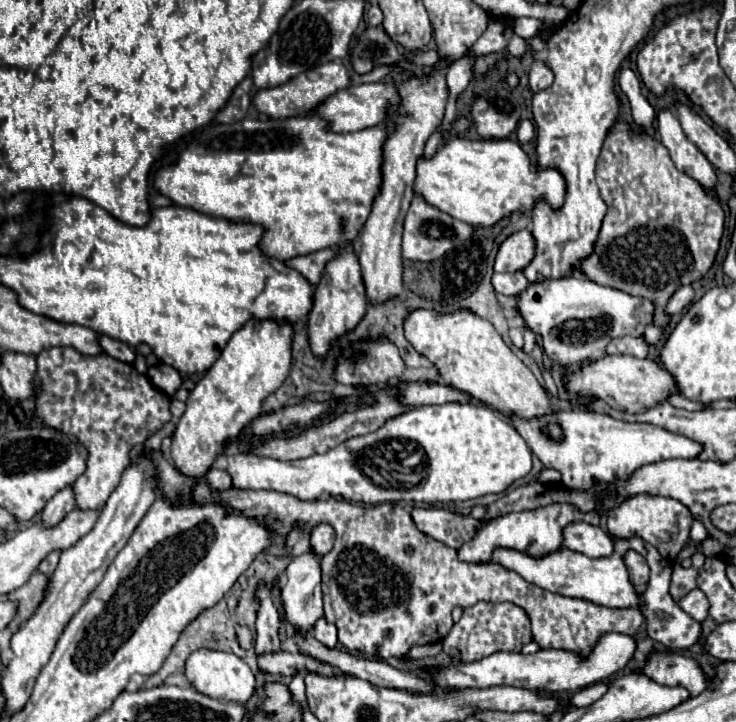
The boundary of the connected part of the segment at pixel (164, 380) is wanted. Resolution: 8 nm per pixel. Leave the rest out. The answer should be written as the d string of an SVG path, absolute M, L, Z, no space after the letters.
M156 364L156 366L152 366L152 368L148 370L148 378L150 378L150 382L152 382L158 390L162 390L166 396L172 396L172 394L180 388L180 384L182 384L180 374L178 374L172 366L166 366L166 364Z

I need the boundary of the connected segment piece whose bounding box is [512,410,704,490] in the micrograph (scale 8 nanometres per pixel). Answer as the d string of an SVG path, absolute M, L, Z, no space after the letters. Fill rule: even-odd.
M568 410L558 412L554 416L536 418L536 420L520 420L512 418L514 428L524 436L526 444L540 458L546 468L554 468L562 474L562 484L572 490L588 490L594 482L612 482L628 478L636 468L644 464L652 464L668 458L696 458L702 452L702 444L696 440L688 440L686 436L676 436L676 432L668 432L664 428L656 428L654 424L630 424L616 420L598 412L584 410ZM558 420L564 430L562 442L552 442L542 428L546 422Z

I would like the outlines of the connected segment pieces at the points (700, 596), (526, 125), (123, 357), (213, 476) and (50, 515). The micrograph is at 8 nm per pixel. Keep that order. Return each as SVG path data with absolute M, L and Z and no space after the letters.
M700 588L692 590L684 600L680 600L680 608L698 622L704 622L708 618L708 598L704 592L700 592Z
M522 120L518 126L516 133L520 144L531 141L536 134L533 122L530 120Z
M102 334L102 336L100 336L100 346L106 350L108 356L112 356L112 358L116 358L116 360L120 360L120 362L134 364L134 360L136 360L136 352L134 352L132 346L124 344L124 342L120 342L120 340L114 340L114 338L110 338L110 336L104 336L104 334Z
M212 468L204 478L206 478L214 488L228 488L228 486L230 486L230 476L228 476L224 470L218 470L218 468Z
M64 488L44 506L40 520L44 520L44 524L60 524L60 520L64 520L64 516L72 508L74 508L74 492L72 488Z

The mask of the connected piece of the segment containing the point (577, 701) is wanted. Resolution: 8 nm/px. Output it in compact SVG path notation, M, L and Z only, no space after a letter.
M598 682L598 684L592 684L592 686L588 686L588 688L582 688L582 690L578 690L572 698L570 698L570 702L574 704L574 706L590 706L590 704L594 704L598 698L602 698L604 694L606 694L606 684L604 682Z

